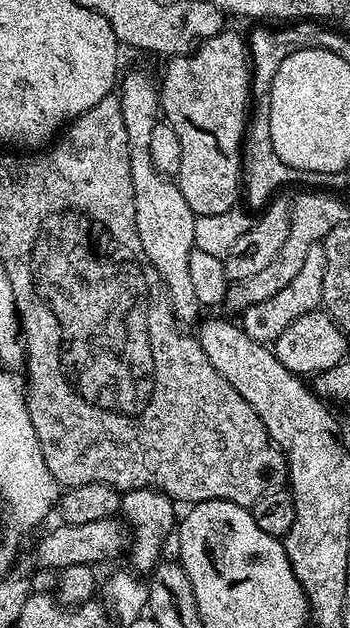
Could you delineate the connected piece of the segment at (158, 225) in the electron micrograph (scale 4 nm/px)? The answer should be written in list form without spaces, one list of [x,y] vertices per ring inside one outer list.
[[[130,73],[125,77],[126,74],[120,81],[120,89],[122,85],[120,96],[124,131],[128,131],[136,231],[140,235],[140,247],[144,247],[144,255],[148,255],[152,267],[156,267],[156,271],[162,276],[174,318],[183,326],[190,327],[190,324],[193,326],[199,320],[198,312],[200,312],[196,287],[192,284],[190,271],[190,252],[194,249],[195,215],[192,207],[188,207],[184,195],[178,190],[177,180],[156,171],[152,155],[148,155],[152,127],[158,125],[160,113],[160,91],[155,78],[153,81],[146,73]]]

